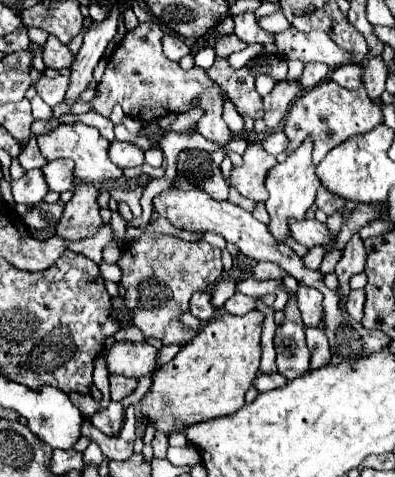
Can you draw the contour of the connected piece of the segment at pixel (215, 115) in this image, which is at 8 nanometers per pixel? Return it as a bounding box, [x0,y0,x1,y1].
[90,22,234,148]

